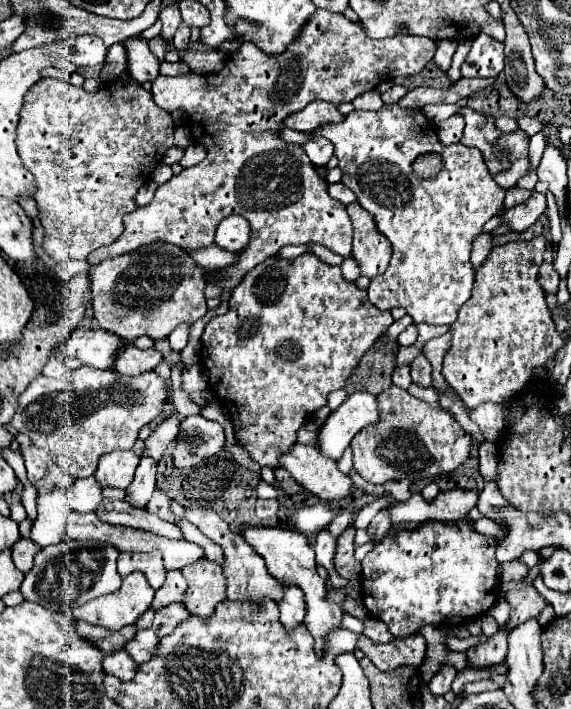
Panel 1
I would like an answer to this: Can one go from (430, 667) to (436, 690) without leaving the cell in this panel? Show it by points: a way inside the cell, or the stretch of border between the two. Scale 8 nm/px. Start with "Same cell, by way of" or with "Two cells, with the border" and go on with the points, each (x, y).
Two cells, with the border (428, 687), (429, 682), (434, 677), (436, 677), (436, 675), (440, 673), (440, 669), (444, 668), (446, 665), (452, 666), (455, 670), (458, 671)

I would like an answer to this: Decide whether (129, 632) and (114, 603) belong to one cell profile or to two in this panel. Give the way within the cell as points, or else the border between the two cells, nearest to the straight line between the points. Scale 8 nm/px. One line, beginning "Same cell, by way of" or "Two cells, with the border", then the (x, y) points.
Two cells, with the border (76, 621), (83, 621), (90, 625), (103, 626), (103, 628), (106, 628), (107, 630), (114, 631), (122, 630), (125, 626), (135, 625)

